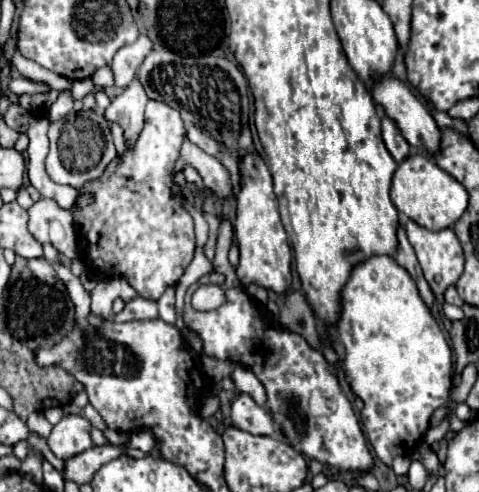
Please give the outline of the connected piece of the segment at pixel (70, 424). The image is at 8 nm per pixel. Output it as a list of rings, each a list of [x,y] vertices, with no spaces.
[[[64,415],[62,421],[52,427],[52,433],[46,441],[50,451],[58,459],[66,461],[92,447],[90,423],[78,415]]]

